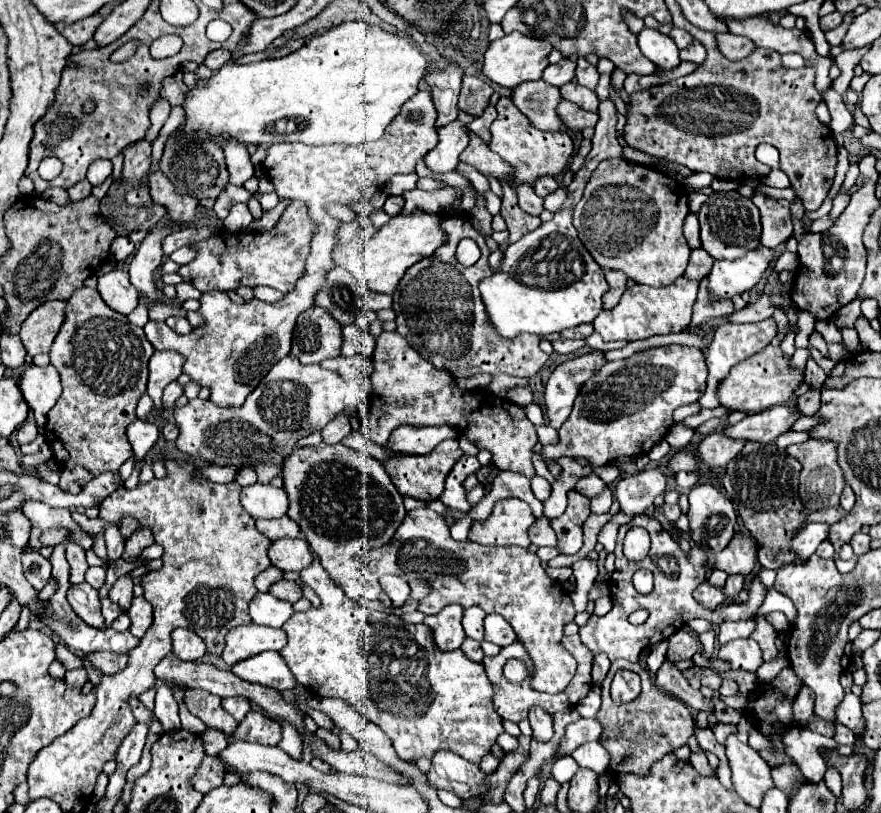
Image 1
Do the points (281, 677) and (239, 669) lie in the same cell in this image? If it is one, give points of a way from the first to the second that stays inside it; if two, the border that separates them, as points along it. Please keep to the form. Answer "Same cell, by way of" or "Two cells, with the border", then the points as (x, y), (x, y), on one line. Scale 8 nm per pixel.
Same cell, by way of (260, 673)

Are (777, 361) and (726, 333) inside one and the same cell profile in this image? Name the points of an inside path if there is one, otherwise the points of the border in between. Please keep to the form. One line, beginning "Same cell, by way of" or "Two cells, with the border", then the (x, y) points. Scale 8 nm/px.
Two cells, with the border (717, 391), (720, 383), (727, 379), (731, 368), (738, 364), (738, 361), (754, 356), (768, 345), (775, 346), (776, 348), (780, 347)

